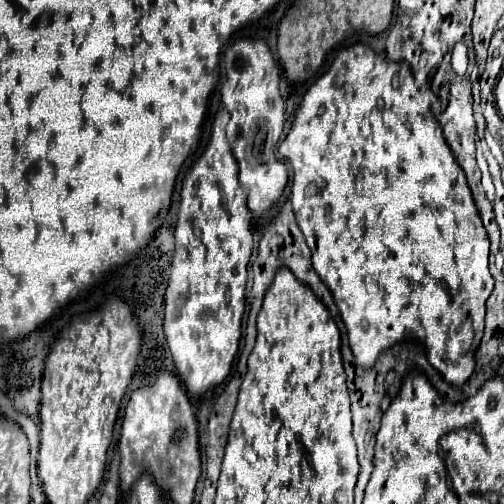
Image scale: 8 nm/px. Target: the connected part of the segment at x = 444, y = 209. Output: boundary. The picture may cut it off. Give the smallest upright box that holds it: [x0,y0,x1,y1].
[279,42,493,386]

